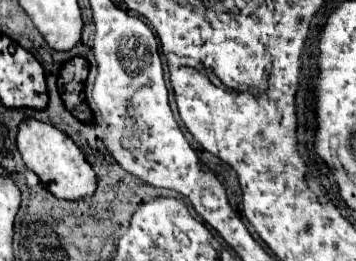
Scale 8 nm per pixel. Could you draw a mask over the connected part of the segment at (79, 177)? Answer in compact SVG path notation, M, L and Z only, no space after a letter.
M24 118L18 126L16 146L24 164L40 178L44 188L50 190L56 198L78 200L90 196L96 190L96 174L92 166L86 162L80 148L52 124L46 124L36 118Z

